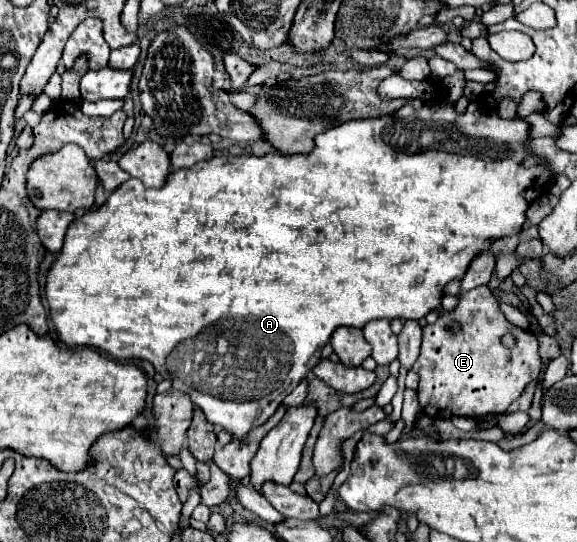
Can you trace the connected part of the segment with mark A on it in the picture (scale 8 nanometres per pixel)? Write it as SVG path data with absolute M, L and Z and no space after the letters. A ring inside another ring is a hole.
M471 101L463 115L459 115L449 103L425 105L419 111L405 103L393 115L353 119L331 127L329 131L315 137L313 153L307 155L281 155L275 151L263 157L219 155L211 161L195 163L189 169L173 171L165 187L161 189L147 189L137 179L129 179L111 193L103 207L99 207L97 211L87 211L71 223L65 235L65 245L47 275L49 291L45 287L45 293L49 297L51 319L59 331L59 339L67 347L95 347L115 359L137 357L153 363L155 371L161 373L165 379L171 379L175 389L191 395L191 401L201 407L207 421L211 421L213 425L221 425L233 437L245 437L247 431L263 425L277 411L291 387L305 379L307 369L303 367L311 361L317 349L323 349L323 345L331 339L337 327L363 329L369 321L383 317L389 321L419 321L427 317L431 311L437 311L441 307L445 285L455 279L461 281L471 261L477 255L489 251L491 241L511 237L521 231L527 219L525 211L545 193L545 183L549 187L551 178L549 167L543 163L535 167L523 167L523 159L529 157L529 151L525 149L525 143L529 143L529 139L531 131L527 121L505 121L497 115L497 111L487 109L479 101ZM535 185L541 187L541 191L529 193ZM207 335L223 335L219 339L223 351L213 351L211 355L207 355ZM199 353L205 353L203 361L197 361ZM239 389L247 389L249 401L235 401L235 397L239 397Z

